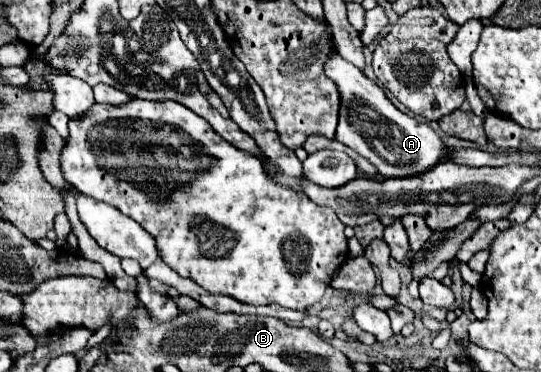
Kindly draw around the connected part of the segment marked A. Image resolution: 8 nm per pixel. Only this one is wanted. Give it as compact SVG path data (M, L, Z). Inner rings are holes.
M335 48L331 50L331 56L325 64L325 74L341 90L339 126L335 138L375 164L383 178L407 178L413 174L423 174L429 170L429 166L437 166L447 160L449 146L441 142L441 136L429 124L399 112L387 100L383 90L373 84L359 68L343 60Z

